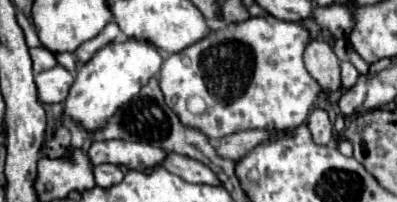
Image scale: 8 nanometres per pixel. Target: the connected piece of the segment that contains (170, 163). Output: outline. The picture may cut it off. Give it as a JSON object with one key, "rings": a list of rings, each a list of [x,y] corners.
{"rings":[[[166,153],[164,161],[160,163],[166,171],[182,177],[184,181],[190,183],[210,183],[210,185],[218,185],[218,177],[200,161],[178,155],[178,153]]]}

